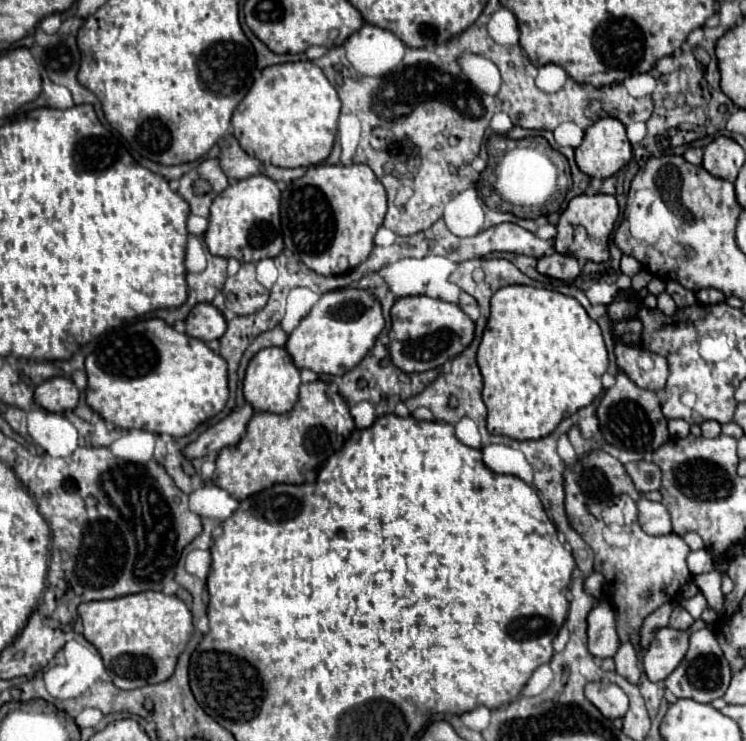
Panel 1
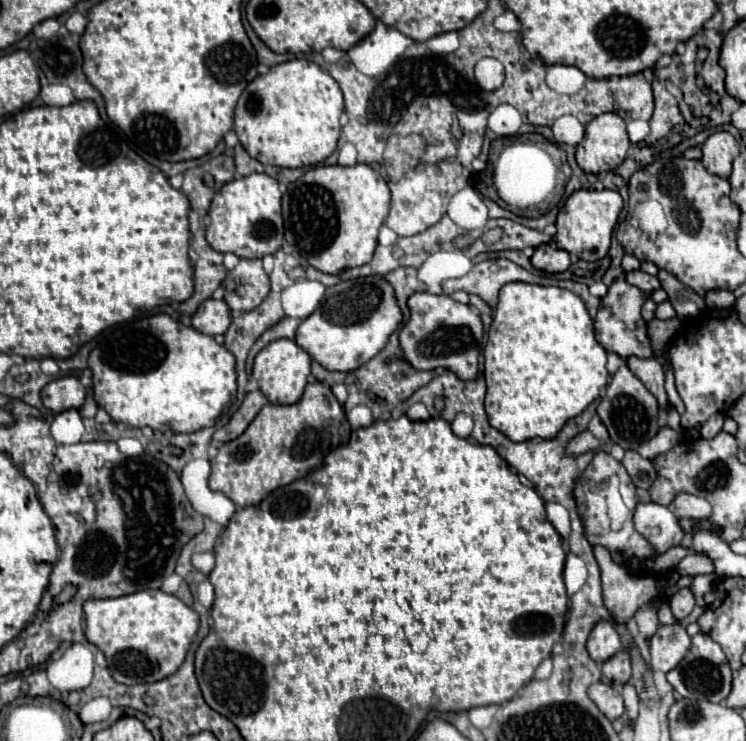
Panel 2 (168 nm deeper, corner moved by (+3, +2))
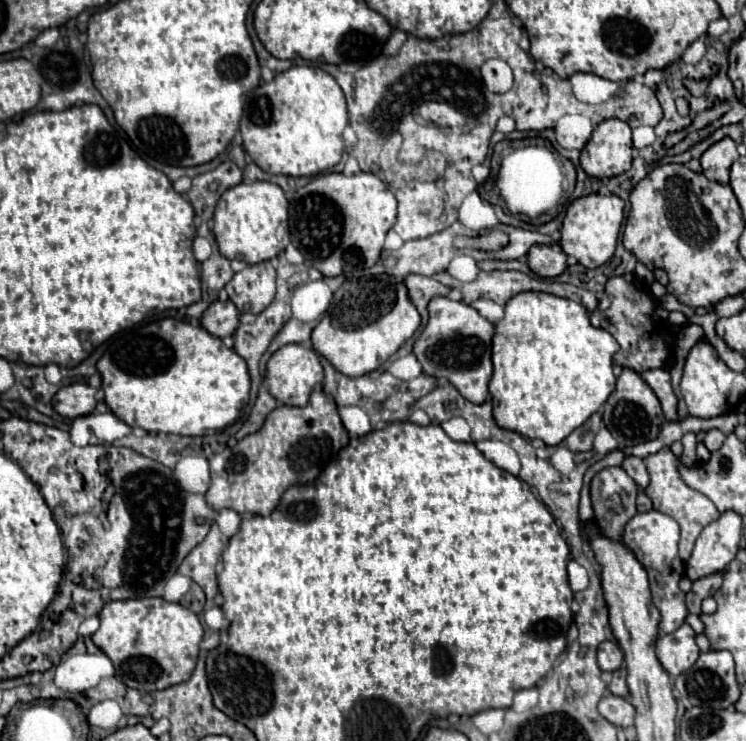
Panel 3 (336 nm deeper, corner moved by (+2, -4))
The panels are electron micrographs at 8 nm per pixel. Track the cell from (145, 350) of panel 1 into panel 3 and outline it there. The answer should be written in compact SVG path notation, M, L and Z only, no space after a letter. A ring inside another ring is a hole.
M168 317L146 325L136 325L114 337L120 339L112 339L110 349L100 357L96 369L102 375L106 405L132 429L140 427L144 431L192 437L204 435L206 431L216 431L232 425L240 413L240 407L248 401L250 375L246 361L234 349L224 347L218 337L210 335L202 327L192 327L184 321L174 321Z

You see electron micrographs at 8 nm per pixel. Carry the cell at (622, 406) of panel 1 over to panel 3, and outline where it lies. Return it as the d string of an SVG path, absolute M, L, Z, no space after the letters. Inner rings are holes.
M624 369L622 375L616 381L616 391L608 397L604 405L604 423L606 429L612 433L612 437L618 441L618 447L634 447L640 443L646 443L654 439L664 423L664 415L660 409L660 401L654 395L654 391L642 381L642 377L632 371Z

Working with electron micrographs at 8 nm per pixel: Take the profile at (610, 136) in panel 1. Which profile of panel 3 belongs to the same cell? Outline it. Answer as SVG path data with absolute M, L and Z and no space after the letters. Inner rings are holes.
M608 119L592 131L590 141L580 151L580 165L590 177L602 179L628 171L632 157L634 145L628 123Z

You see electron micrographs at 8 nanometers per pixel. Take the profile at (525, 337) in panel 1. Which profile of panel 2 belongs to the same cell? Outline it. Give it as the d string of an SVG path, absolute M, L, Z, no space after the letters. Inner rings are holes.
M507 283L499 291L499 305L485 343L485 411L489 423L511 441L527 441L533 437L551 439L561 427L583 413L609 381L607 353L593 333L593 319L585 303L571 291L559 287L541 287L531 283Z

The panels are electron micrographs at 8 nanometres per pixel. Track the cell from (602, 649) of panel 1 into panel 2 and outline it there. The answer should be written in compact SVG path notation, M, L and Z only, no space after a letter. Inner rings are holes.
M599 621L587 641L587 651L589 651L591 659L595 663L605 663L609 657L619 653L621 649L623 647L621 647L619 635L613 629L613 625L609 621Z

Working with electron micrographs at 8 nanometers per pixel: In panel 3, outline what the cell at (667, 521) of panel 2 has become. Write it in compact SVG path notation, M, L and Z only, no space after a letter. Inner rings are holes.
M646 511L646 513L636 513L626 529L624 529L624 543L632 549L632 553L638 557L638 561L646 567L648 579L650 579L650 593L652 593L652 603L660 611L660 633L676 631L684 619L686 619L686 607L684 607L684 593L678 587L680 577L686 571L684 561L678 557L678 537L680 529L678 523L660 513L660 511Z

